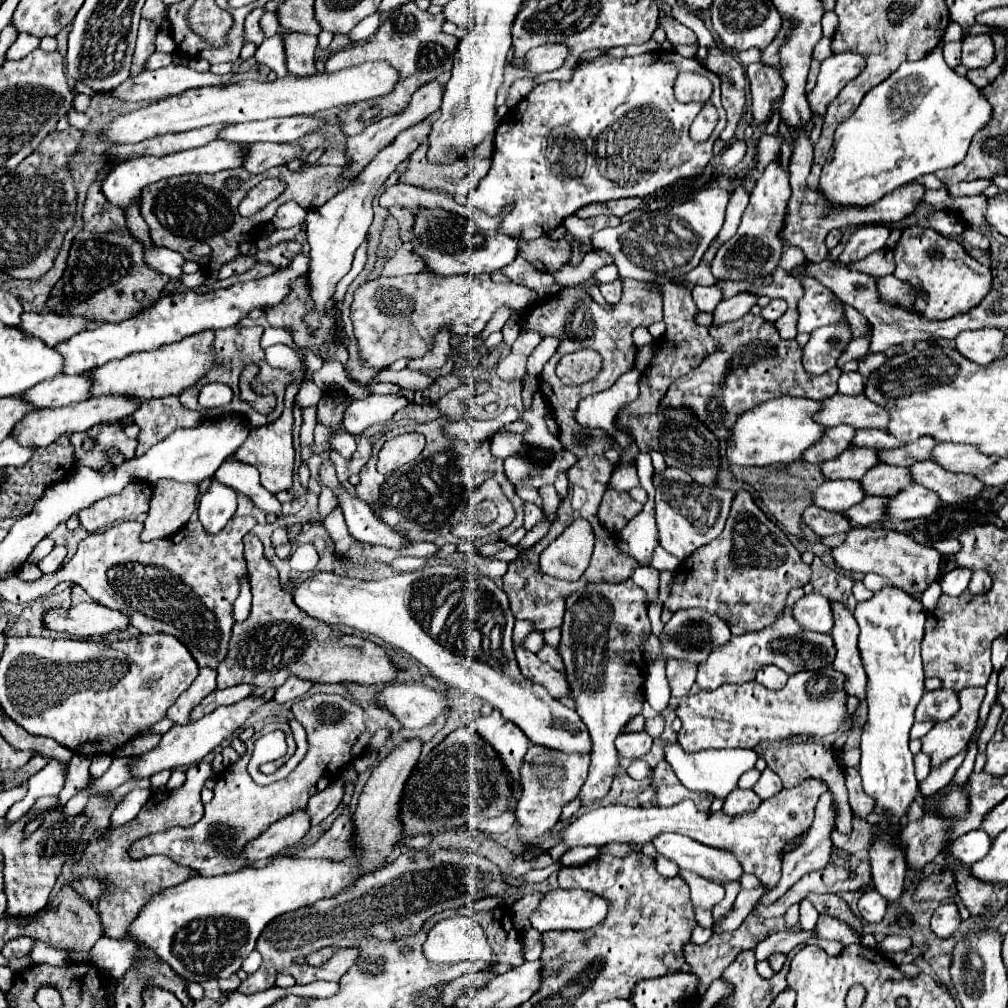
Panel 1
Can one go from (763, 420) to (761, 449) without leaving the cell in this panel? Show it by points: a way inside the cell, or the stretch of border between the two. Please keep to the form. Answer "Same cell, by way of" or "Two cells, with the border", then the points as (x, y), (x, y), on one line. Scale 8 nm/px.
Same cell, by way of (765, 435)

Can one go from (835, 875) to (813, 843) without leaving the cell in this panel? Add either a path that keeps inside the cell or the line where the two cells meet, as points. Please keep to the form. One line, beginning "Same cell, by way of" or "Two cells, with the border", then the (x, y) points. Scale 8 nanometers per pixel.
Two cells, with the border (761, 907), (772, 905), (776, 900), (782, 898), (800, 878), (803, 878), (810, 872), (822, 870), (831, 860)

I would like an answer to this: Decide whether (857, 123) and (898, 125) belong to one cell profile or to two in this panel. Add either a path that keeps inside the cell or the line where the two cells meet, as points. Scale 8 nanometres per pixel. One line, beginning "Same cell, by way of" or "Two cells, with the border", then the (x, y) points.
Same cell, by way of (862, 128)

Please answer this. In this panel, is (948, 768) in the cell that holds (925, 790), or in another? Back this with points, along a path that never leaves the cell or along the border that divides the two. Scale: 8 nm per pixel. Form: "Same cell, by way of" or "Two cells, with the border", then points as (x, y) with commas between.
Same cell, by way of (937, 779)

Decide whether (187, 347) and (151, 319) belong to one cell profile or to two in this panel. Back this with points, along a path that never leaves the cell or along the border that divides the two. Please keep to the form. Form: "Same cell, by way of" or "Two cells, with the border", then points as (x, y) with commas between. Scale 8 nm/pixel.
Two cells, with the border (115, 360), (129, 357), (129, 355), (136, 352), (156, 350), (160, 346), (179, 342), (182, 338), (192, 334), (203, 333), (204, 330), (214, 331)

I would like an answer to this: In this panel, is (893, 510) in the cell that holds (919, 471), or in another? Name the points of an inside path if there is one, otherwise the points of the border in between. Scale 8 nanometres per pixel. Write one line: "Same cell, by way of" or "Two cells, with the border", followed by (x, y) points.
Two cells, with the border (913, 483), (920, 484), (920, 486), (924, 486), (924, 488), (932, 490), (932, 492), (936, 494), (936, 496), (941, 500), (942, 504)

